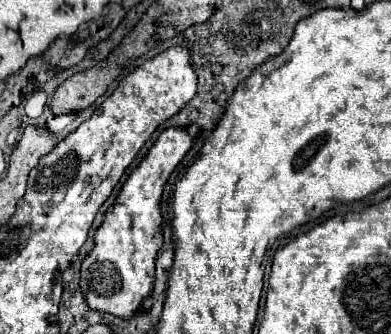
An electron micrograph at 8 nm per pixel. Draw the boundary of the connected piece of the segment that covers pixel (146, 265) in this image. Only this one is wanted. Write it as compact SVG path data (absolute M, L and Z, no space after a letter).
M167 128L159 134L147 156L141 160L141 164L131 172L127 182L123 184L115 204L105 212L105 218L95 232L95 246L91 254L81 264L81 290L87 300L87 304L93 310L109 312L119 318L129 318L135 314L135 310L141 306L143 298L151 296L153 284L155 284L155 258L157 252L163 246L163 216L161 216L160 202L164 186L169 176L175 170L175 166L185 158L185 154L191 150L193 138L185 128Z

